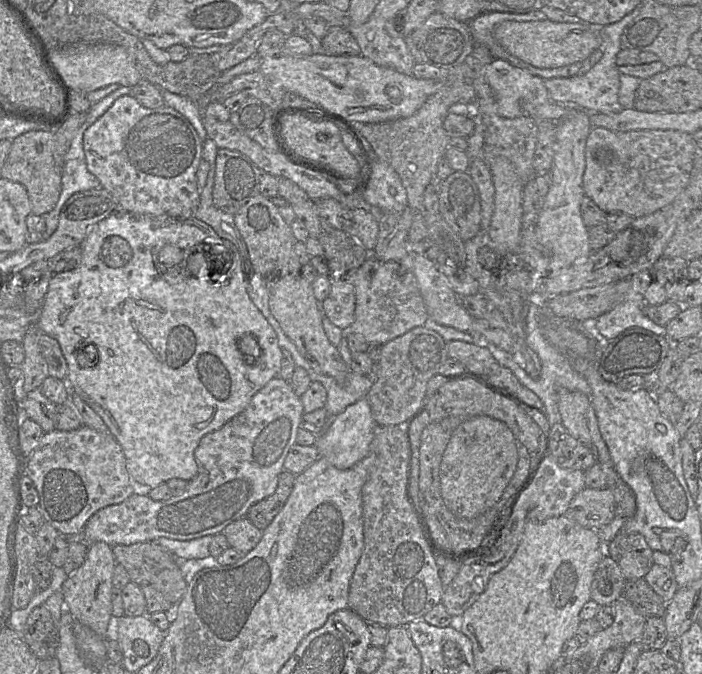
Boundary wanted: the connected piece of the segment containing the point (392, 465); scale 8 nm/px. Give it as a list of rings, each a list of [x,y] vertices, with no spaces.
[[[405,426],[377,427],[370,452],[375,454],[375,463],[361,492],[364,547],[350,582],[348,609],[366,623],[378,623],[386,628],[406,627],[411,622],[423,619],[434,606],[441,603],[444,588],[434,553],[425,539],[418,514],[408,496],[411,451]]]

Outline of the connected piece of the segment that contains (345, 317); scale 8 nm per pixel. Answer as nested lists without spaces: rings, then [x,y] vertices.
[[[332,281],[329,295],[322,301],[332,324],[348,331],[355,320],[355,288],[352,283]]]

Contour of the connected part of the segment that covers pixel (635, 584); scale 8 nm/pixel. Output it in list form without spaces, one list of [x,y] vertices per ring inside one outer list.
[[[643,578],[626,580],[622,595],[632,604],[636,612],[645,618],[653,616],[663,618],[666,603],[649,587]]]

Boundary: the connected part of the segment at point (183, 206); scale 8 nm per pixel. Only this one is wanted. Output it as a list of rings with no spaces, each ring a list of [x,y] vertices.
[[[123,95],[88,127],[83,147],[88,170],[112,195],[118,208],[132,214],[194,217],[200,200],[196,171],[202,160],[203,143],[189,120],[175,109],[167,105],[146,108],[134,96]]]

